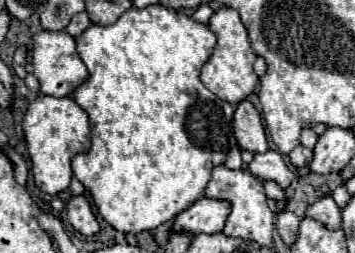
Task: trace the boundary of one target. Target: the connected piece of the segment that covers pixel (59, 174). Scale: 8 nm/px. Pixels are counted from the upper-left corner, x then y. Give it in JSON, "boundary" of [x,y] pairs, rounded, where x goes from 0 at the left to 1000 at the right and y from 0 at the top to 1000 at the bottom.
{"boundary":[[[107,375],[73,431],[62,510],[90,628],[90,692],[101,739],[135,771],[186,755],[203,708],[203,613],[242,597],[254,573],[254,486],[242,439],[197,383]]]}

